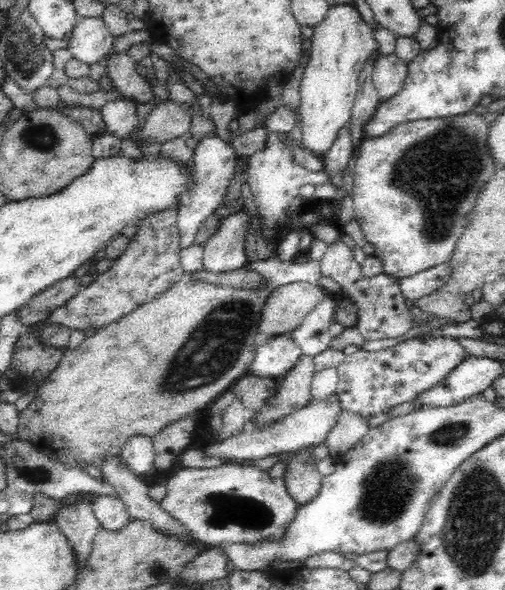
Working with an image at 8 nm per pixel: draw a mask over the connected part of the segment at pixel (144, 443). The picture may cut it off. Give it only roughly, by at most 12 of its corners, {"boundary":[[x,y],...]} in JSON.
{"boundary":[[131,437],[120,451],[137,476],[154,469],[151,437]]}

